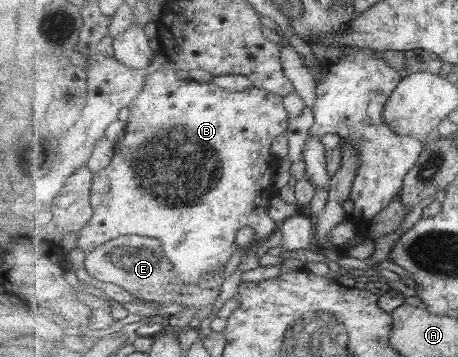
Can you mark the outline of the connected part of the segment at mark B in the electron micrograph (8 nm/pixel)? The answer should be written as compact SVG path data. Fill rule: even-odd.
M158 69L150 74L146 79L145 86L138 94L138 98L129 106L130 115L127 121L127 131L122 140L116 142L114 155L109 165L97 172L93 179L93 187L91 190L91 203L94 209L92 220L78 233L77 247L85 252L92 252L98 245L102 245L112 239L124 235L137 234L150 238L158 238L164 246L166 256L170 258L174 270L178 272L178 278L184 284L198 284L206 274L218 272L220 268L224 268L230 258L234 256L234 252L241 248L236 244L236 234L240 228L249 226L256 234L255 241L262 243L267 240L270 233L275 231L279 225L268 216L268 208L270 208L270 200L276 196L274 189L274 178L279 171L280 164L278 159L270 152L270 146L274 142L274 138L284 135L288 128L288 112L284 108L284 100L282 95L273 93L255 87L253 84L244 91L228 92L220 86L210 82L197 82L191 78L185 77L179 71Z

